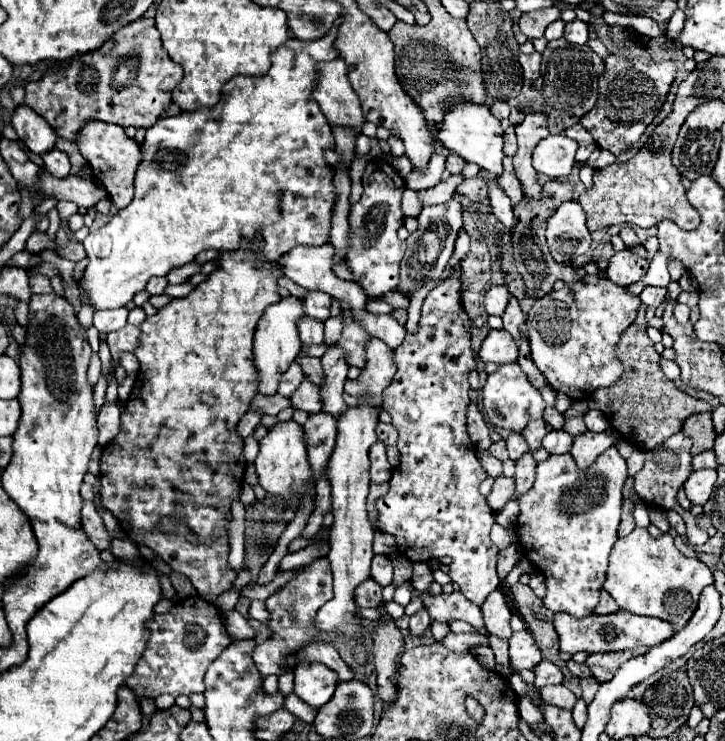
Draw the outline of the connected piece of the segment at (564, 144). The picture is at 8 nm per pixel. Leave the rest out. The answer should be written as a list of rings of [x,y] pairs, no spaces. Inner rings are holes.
[[[549,135],[533,149],[533,167],[549,179],[567,177],[575,165],[577,145],[569,137]]]

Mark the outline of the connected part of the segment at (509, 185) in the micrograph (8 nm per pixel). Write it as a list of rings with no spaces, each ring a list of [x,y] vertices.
[[[505,155],[503,157],[503,175],[499,177],[499,187],[511,197],[511,201],[513,201],[513,205],[517,205],[517,201],[523,197],[523,185],[517,181],[517,175],[515,175],[515,171],[513,171],[513,163],[511,163],[511,157],[509,155]]]

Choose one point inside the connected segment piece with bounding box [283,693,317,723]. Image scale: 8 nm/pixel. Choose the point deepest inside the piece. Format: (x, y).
(293, 704)

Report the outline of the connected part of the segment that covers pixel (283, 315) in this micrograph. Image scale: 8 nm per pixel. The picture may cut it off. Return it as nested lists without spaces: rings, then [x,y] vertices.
[[[289,295],[283,297],[279,303],[273,303],[265,309],[265,315],[261,317],[255,333],[255,367],[259,369],[259,393],[263,395],[275,395],[277,393],[277,383],[281,373],[287,371],[291,361],[297,359],[299,349],[303,343],[299,341],[299,329],[297,323],[303,317],[303,301]]]

